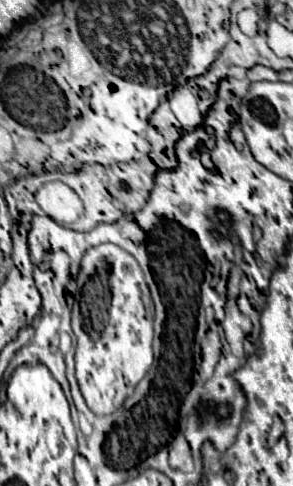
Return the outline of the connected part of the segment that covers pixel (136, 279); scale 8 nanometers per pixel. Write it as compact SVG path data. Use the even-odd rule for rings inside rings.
M99 244L89 248L81 258L81 270L77 274L77 294L73 304L73 332L77 334L77 354L75 368L81 394L87 406L95 414L113 414L125 398L129 398L137 382L147 374L153 365L153 316L155 306L143 278L137 260L117 244Z

